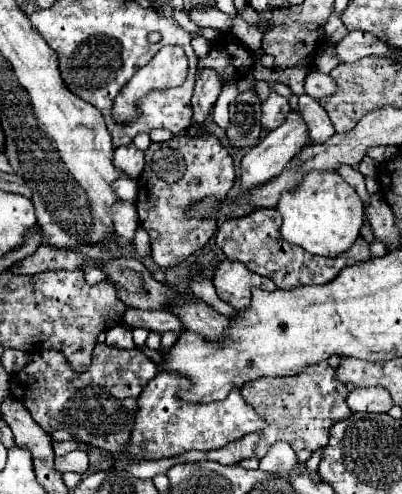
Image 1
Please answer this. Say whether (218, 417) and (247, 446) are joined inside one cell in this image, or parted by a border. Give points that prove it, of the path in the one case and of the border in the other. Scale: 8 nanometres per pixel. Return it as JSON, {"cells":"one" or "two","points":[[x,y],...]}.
{"cells":"two","points":[[179,455],[192,450],[209,452],[221,449],[234,441],[242,439],[246,435],[257,433],[265,427],[264,419],[244,401],[240,390]]}

